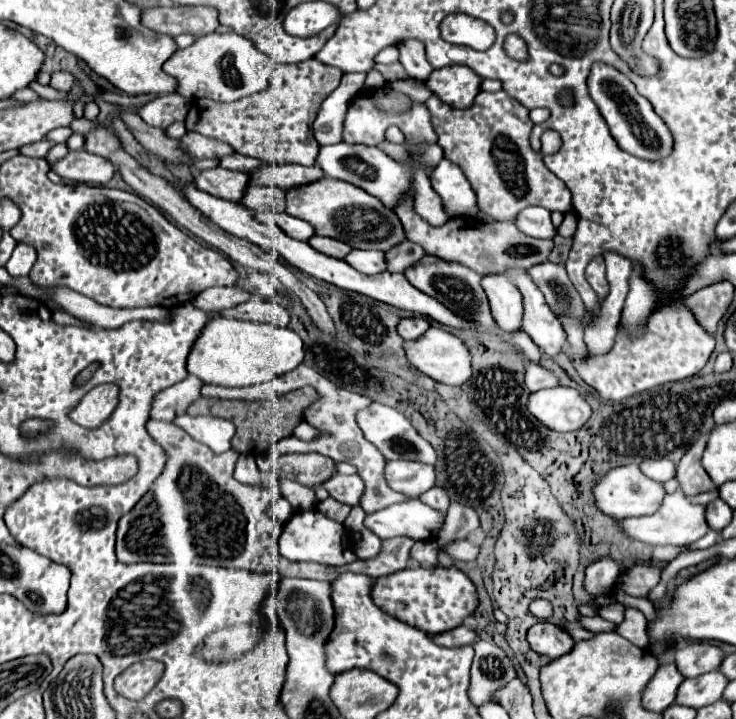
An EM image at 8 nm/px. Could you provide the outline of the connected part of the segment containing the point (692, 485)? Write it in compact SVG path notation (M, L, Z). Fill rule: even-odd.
M708 435L698 437L692 443L692 447L684 453L680 463L678 463L678 475L676 475L676 479L680 481L682 491L688 497L714 489L712 479L708 477L708 473L702 469L702 463L700 463L700 457L702 457L704 447L706 447L706 437Z

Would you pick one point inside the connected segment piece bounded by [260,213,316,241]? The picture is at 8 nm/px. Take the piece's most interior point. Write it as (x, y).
(295, 227)

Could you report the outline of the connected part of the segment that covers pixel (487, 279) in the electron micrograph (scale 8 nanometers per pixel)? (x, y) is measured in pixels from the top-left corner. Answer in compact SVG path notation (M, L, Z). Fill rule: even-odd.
M484 275L482 287L488 295L492 317L504 331L522 327L522 297L506 275Z

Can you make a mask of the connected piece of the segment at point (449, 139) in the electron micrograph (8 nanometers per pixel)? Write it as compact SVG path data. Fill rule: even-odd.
M480 91L468 109L448 107L436 95L432 95L426 105L432 113L432 125L438 133L438 145L444 149L444 157L460 165L484 213L498 221L514 221L516 213L528 205L540 205L560 213L572 209L568 187L546 169L540 153L532 151L528 143L528 135L534 127L528 109L508 97L506 91Z

